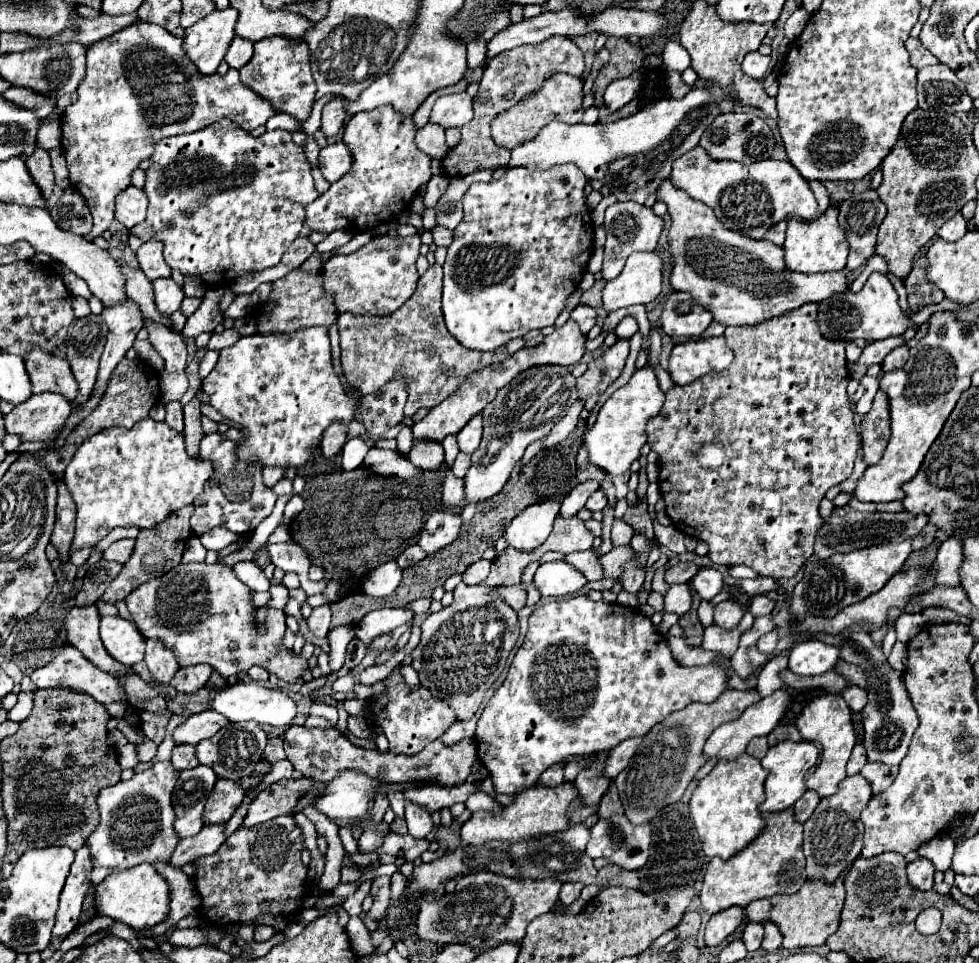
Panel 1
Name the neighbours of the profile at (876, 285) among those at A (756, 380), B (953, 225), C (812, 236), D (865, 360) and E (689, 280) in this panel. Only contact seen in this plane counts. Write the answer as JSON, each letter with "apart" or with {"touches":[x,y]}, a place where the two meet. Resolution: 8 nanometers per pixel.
{"A":{"touches":[822,333]},"B":"apart","C":"apart","D":{"touches":[885,337]},"E":{"touches":[833,295]}}

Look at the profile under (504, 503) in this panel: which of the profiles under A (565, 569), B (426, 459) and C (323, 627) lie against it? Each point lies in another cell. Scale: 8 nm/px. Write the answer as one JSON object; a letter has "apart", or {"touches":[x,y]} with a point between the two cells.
{"A":"apart","B":"apart","C":{"touches":[331,616]}}

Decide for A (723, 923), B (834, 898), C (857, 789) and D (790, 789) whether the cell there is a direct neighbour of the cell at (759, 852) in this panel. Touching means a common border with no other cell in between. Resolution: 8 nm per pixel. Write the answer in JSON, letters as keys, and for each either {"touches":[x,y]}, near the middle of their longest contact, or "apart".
{"A":{"touches":[728,907]},"B":{"touches":[777,894]},"C":{"touches":[803,851]},"D":{"touches":[779,811]}}

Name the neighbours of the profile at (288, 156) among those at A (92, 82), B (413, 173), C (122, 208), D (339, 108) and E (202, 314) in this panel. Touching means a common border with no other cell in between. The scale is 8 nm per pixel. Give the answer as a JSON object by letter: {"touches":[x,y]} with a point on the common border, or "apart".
{"A":{"touches":[200,129]},"B":{"touches":[305,209]},"C":{"touches":[146,210]},"D":"apart","E":{"touches":[217,286]}}

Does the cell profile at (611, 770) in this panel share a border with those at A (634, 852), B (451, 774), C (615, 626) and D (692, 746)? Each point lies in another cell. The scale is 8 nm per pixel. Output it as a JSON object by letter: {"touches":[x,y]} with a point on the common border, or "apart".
{"A":"apart","B":"apart","C":{"touches":[625,740]},"D":{"touches":[630,759]}}

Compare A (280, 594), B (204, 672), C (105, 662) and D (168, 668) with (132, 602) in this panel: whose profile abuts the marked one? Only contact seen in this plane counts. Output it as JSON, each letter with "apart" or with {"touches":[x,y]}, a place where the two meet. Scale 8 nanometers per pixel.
{"A":{"touches":[276,609]},"B":{"touches":[199,663]},"C":"apart","D":{"touches":[168,647]}}

